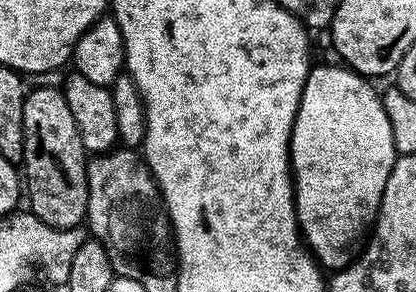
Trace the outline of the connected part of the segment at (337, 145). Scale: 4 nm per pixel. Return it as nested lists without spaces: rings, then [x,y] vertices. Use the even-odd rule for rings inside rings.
[[[345,64],[337,65],[311,65],[290,137],[294,207],[298,213],[302,241],[316,256],[346,254],[358,241],[361,243],[371,233],[396,157],[392,124],[388,122],[388,112],[384,110],[382,94],[374,91],[375,83]]]

